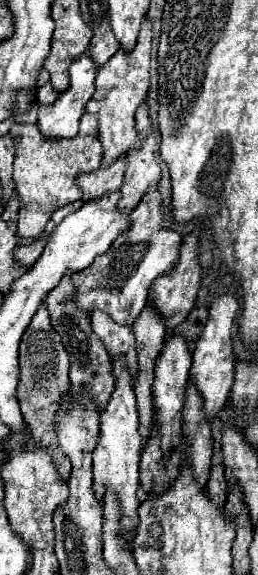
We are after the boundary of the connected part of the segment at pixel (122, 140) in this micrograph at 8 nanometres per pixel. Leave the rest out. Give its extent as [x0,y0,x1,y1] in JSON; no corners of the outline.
[86,17,152,167]

